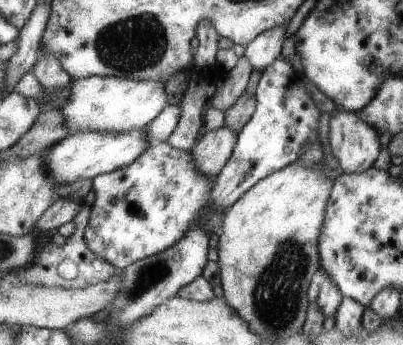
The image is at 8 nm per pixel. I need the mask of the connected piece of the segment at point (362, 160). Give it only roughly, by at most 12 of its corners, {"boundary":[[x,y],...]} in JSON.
{"boundary":[[336,108],[329,142],[345,174],[365,172],[380,155],[374,125]]}

